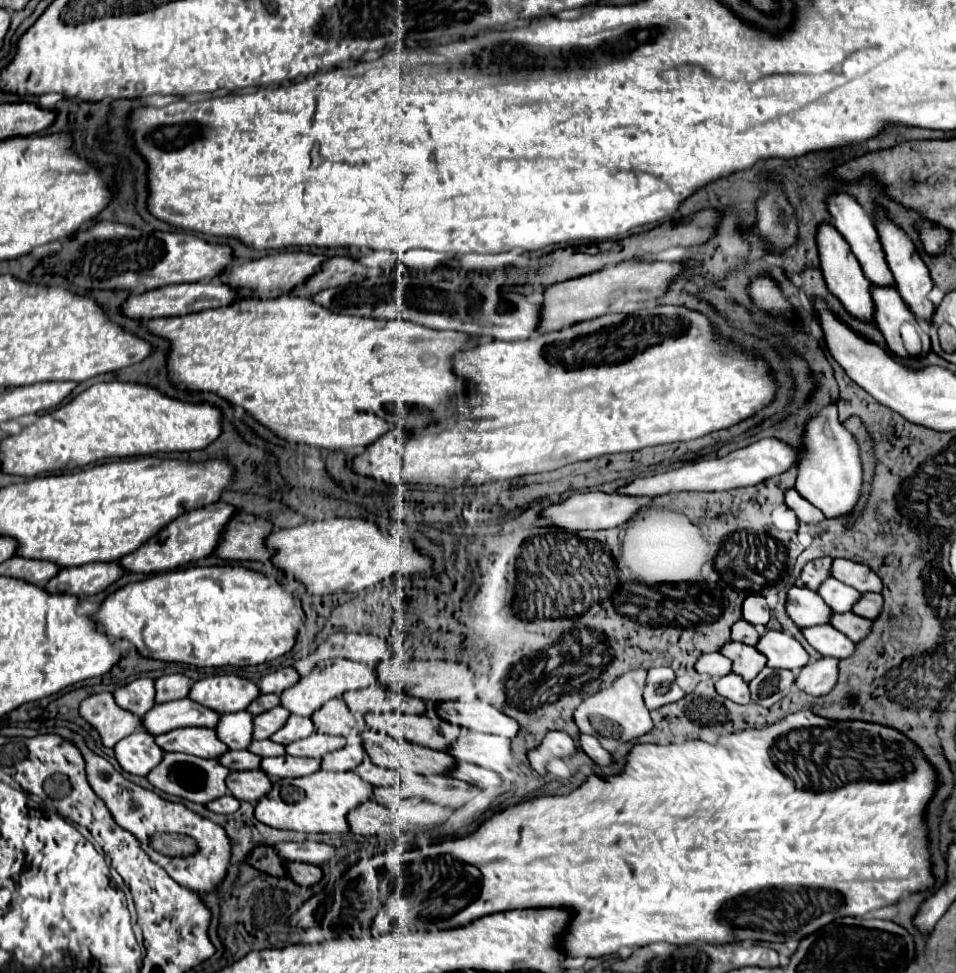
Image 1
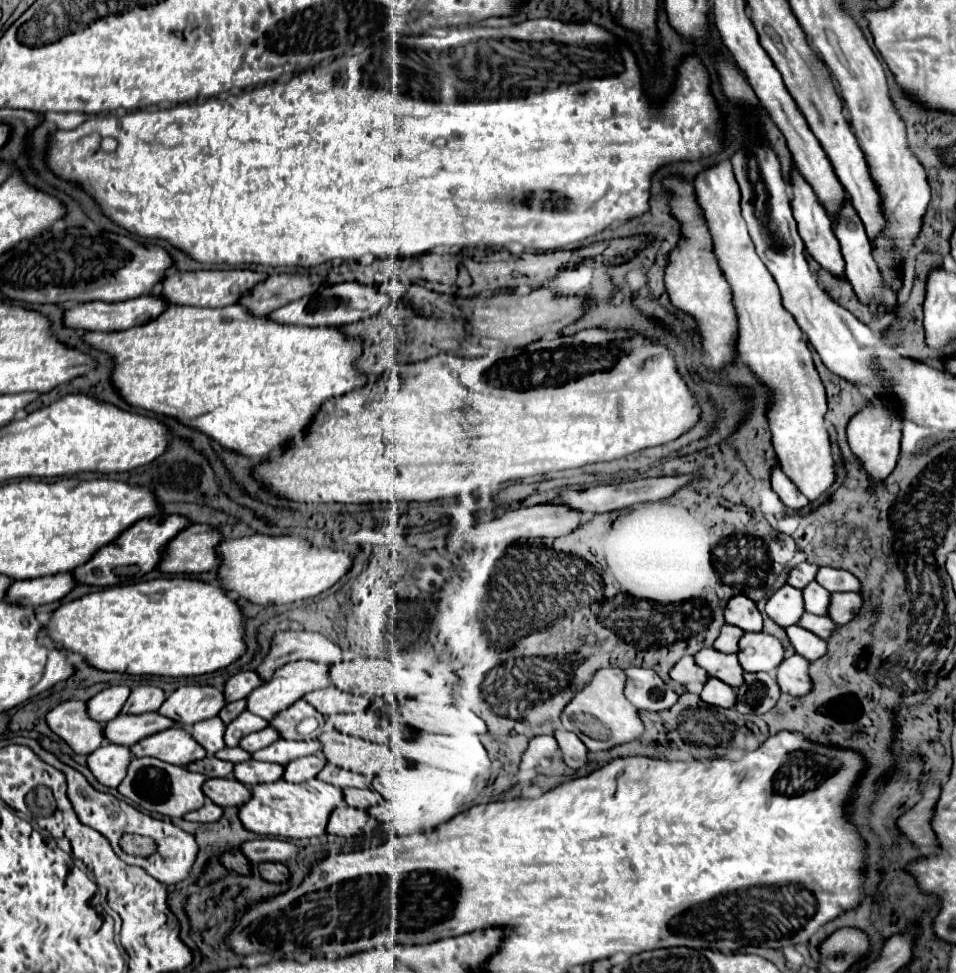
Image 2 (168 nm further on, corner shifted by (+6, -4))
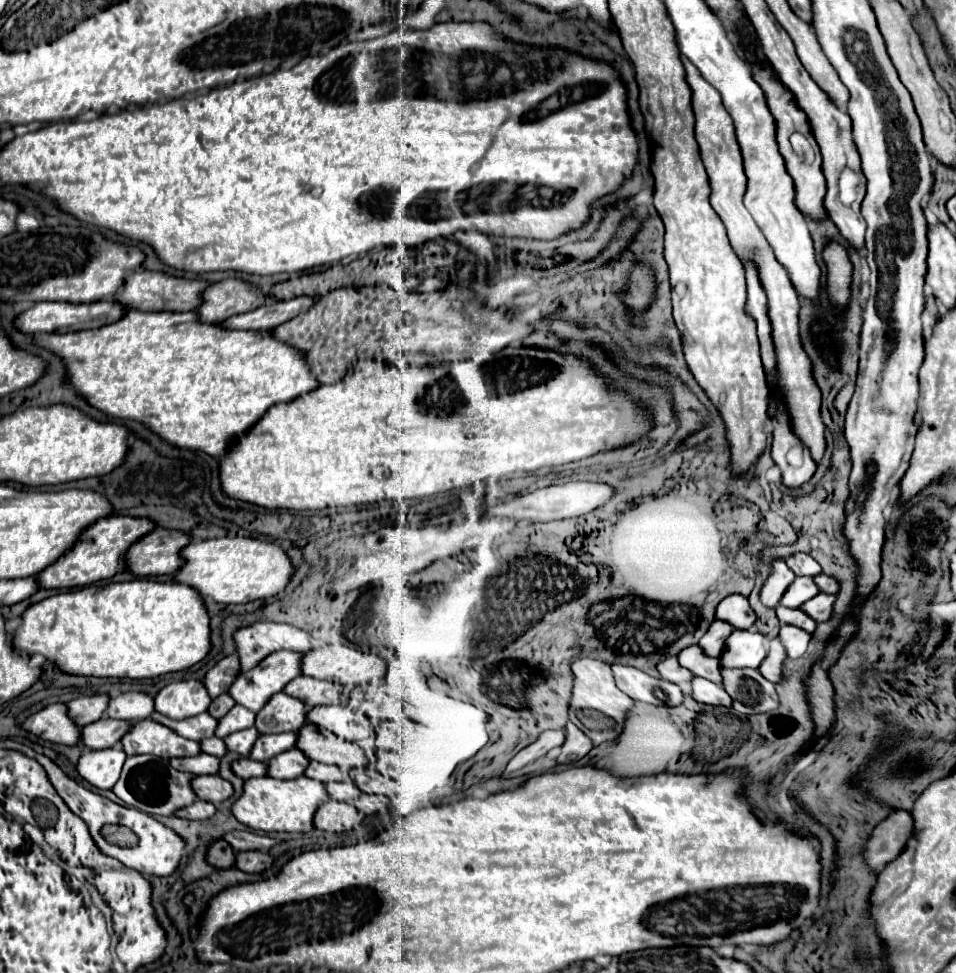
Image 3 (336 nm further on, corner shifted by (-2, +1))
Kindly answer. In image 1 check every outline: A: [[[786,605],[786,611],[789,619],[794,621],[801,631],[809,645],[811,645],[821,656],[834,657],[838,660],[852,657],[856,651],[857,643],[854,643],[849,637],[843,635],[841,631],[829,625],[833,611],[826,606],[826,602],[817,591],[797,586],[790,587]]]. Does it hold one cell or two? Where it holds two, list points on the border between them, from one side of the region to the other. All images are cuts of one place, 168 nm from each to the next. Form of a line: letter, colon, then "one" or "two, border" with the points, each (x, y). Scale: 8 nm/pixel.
A: two, border (828, 624), (822, 623), (801, 628)

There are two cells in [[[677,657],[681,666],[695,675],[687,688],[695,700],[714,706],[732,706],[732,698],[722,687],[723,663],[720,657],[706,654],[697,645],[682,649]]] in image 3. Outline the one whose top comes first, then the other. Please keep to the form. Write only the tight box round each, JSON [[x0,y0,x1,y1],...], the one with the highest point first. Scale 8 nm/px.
[[677,645,723,684],[687,678,733,707]]

